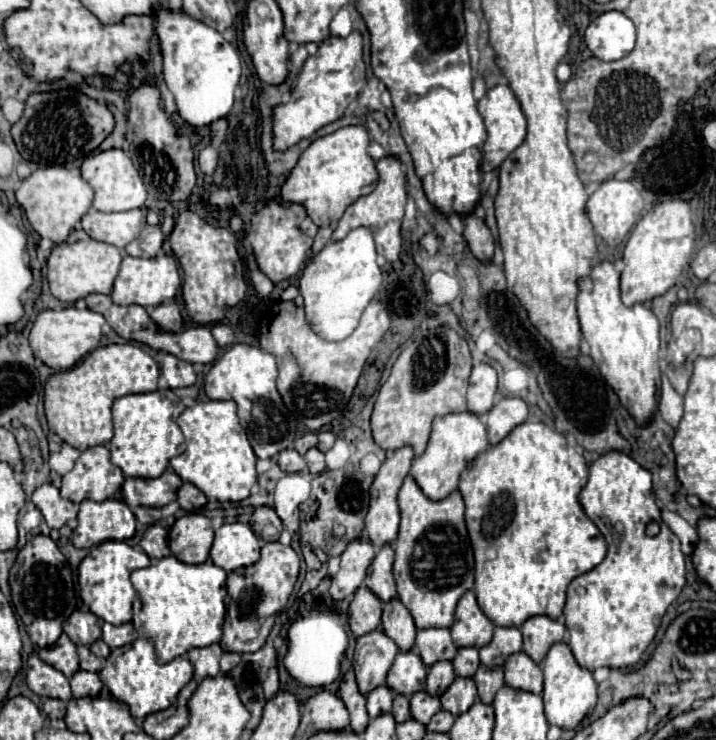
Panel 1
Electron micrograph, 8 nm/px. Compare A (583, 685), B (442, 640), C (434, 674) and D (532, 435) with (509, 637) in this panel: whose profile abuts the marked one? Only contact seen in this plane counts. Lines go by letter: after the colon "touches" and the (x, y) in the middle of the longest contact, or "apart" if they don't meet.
A: apart
B: apart
C: apart
D: touches (507, 626)

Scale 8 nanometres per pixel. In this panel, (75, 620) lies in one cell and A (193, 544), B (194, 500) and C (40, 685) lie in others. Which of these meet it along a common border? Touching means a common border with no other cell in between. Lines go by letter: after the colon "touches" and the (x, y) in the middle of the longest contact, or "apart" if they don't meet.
A: apart
B: apart
C: apart

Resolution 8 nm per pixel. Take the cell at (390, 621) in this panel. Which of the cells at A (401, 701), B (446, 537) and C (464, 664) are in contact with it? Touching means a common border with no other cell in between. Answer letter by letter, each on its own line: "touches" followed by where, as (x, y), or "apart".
A: apart
B: touches (409, 611)
C: apart

